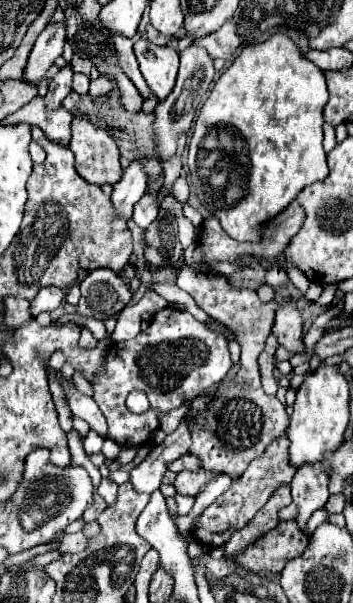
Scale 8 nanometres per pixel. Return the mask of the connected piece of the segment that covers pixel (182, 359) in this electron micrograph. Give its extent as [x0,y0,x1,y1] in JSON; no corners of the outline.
[93,306,231,448]

